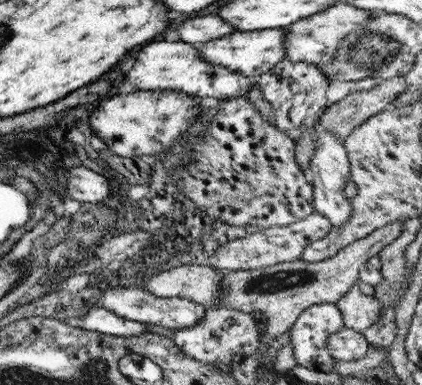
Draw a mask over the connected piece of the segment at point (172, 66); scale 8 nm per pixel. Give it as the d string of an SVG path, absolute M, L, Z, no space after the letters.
M166 37L163 40L144 44L139 53L129 55L126 61L133 61L131 69L125 73L127 81L133 83L137 90L173 90L183 92L197 103L197 97L216 97L218 100L227 97L237 97L251 87L251 81L246 76L235 73L226 67L202 60L198 45L185 43L178 39Z

